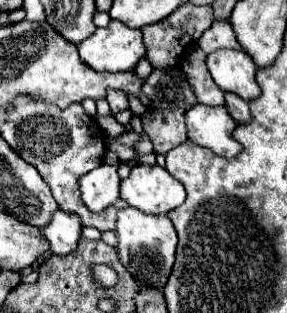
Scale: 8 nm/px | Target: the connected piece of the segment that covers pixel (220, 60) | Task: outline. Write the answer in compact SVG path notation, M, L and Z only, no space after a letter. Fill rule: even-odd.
M219 49L211 55L207 55L207 69L213 77L213 81L223 89L231 91L245 101L255 99L261 89L255 81L257 65L245 51L233 51L233 49Z

